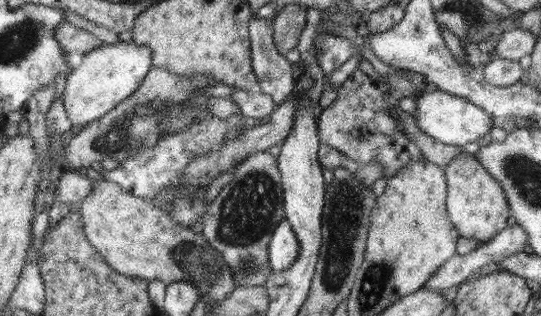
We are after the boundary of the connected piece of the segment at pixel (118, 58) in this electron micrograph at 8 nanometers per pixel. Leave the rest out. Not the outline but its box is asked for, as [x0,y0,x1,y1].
[62,41,152,126]

